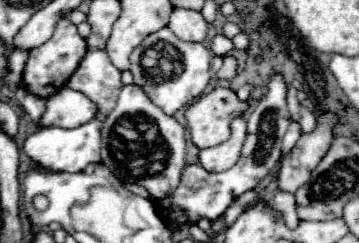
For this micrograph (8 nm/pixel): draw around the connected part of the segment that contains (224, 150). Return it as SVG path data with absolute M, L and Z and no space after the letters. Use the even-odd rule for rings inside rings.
M235 118L231 124L231 138L219 146L205 148L199 152L199 164L209 172L223 172L237 164L241 156L241 146L245 142L247 122L245 118Z

